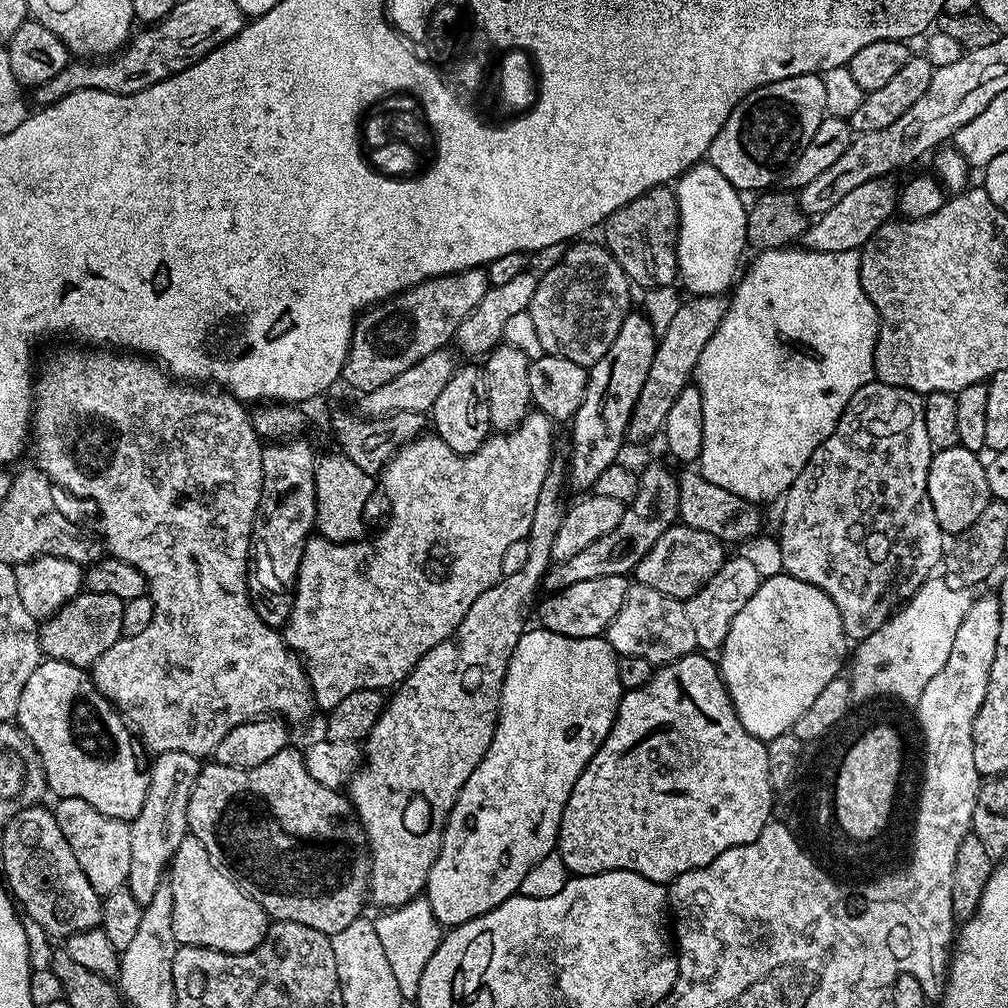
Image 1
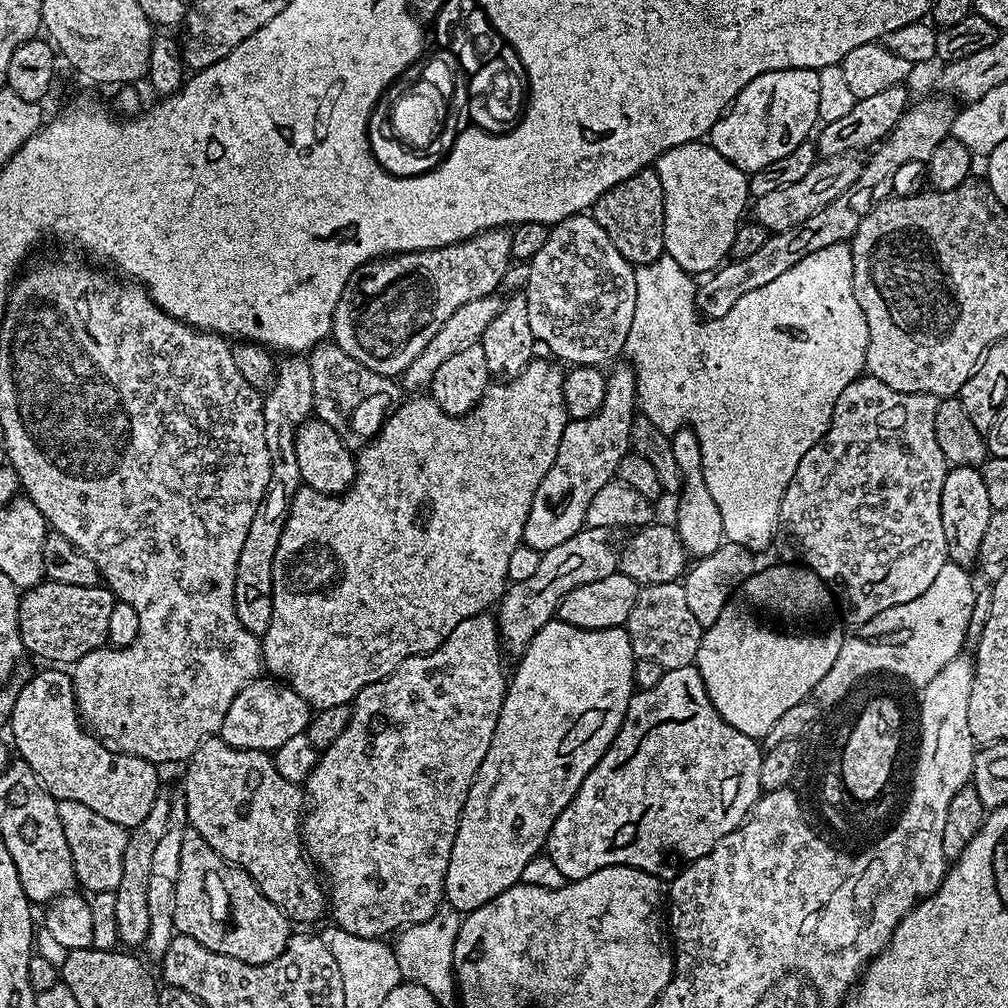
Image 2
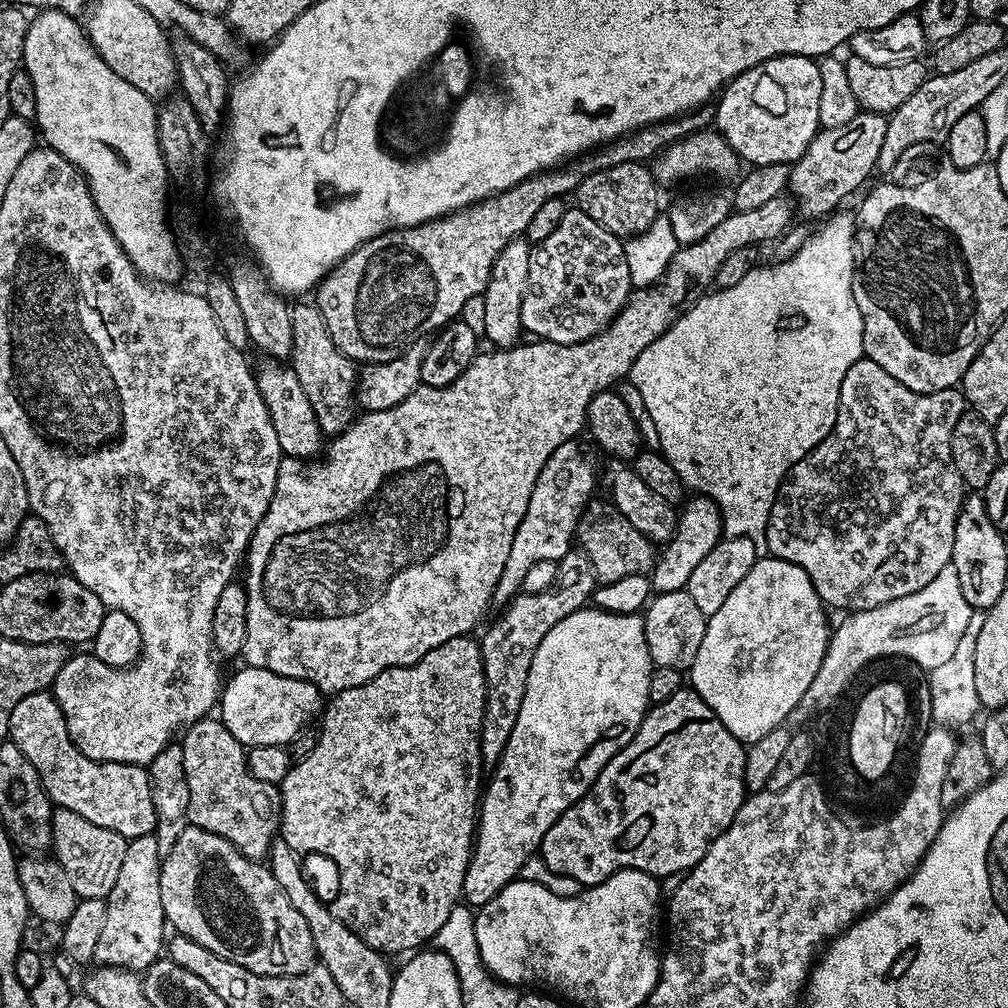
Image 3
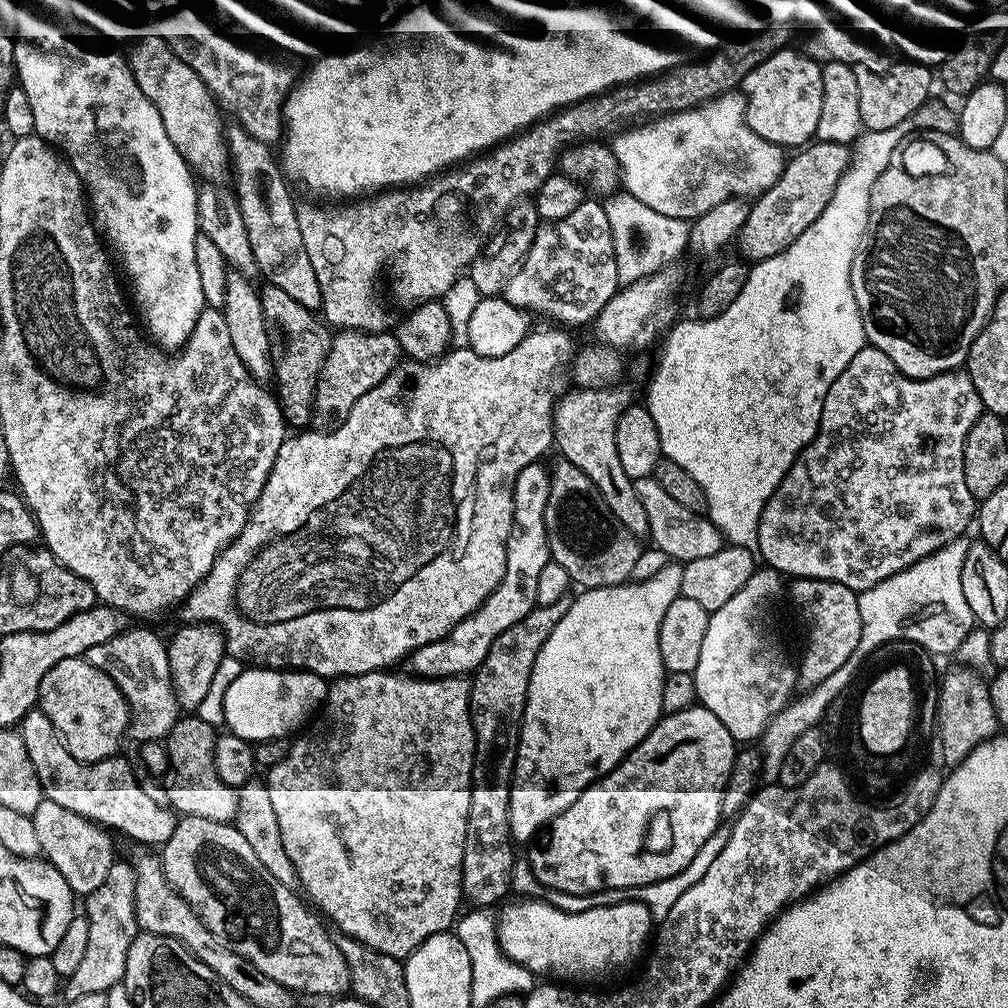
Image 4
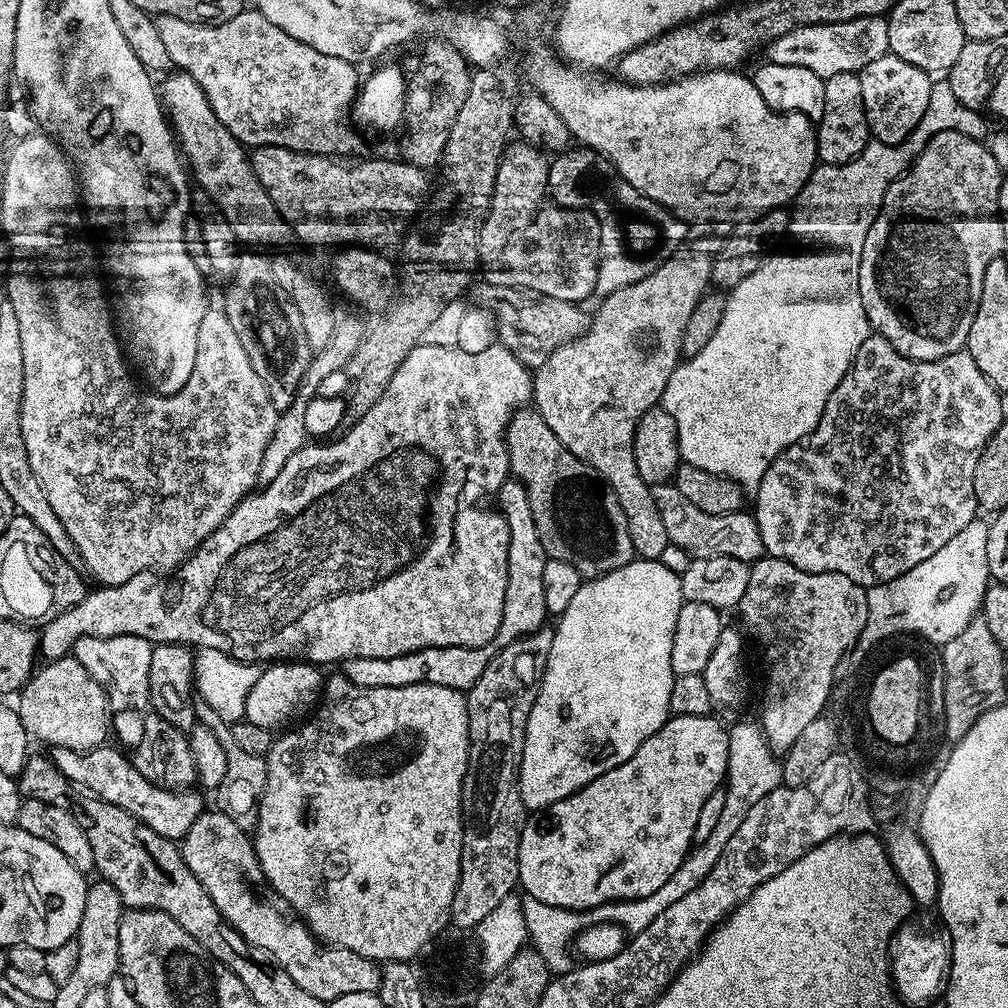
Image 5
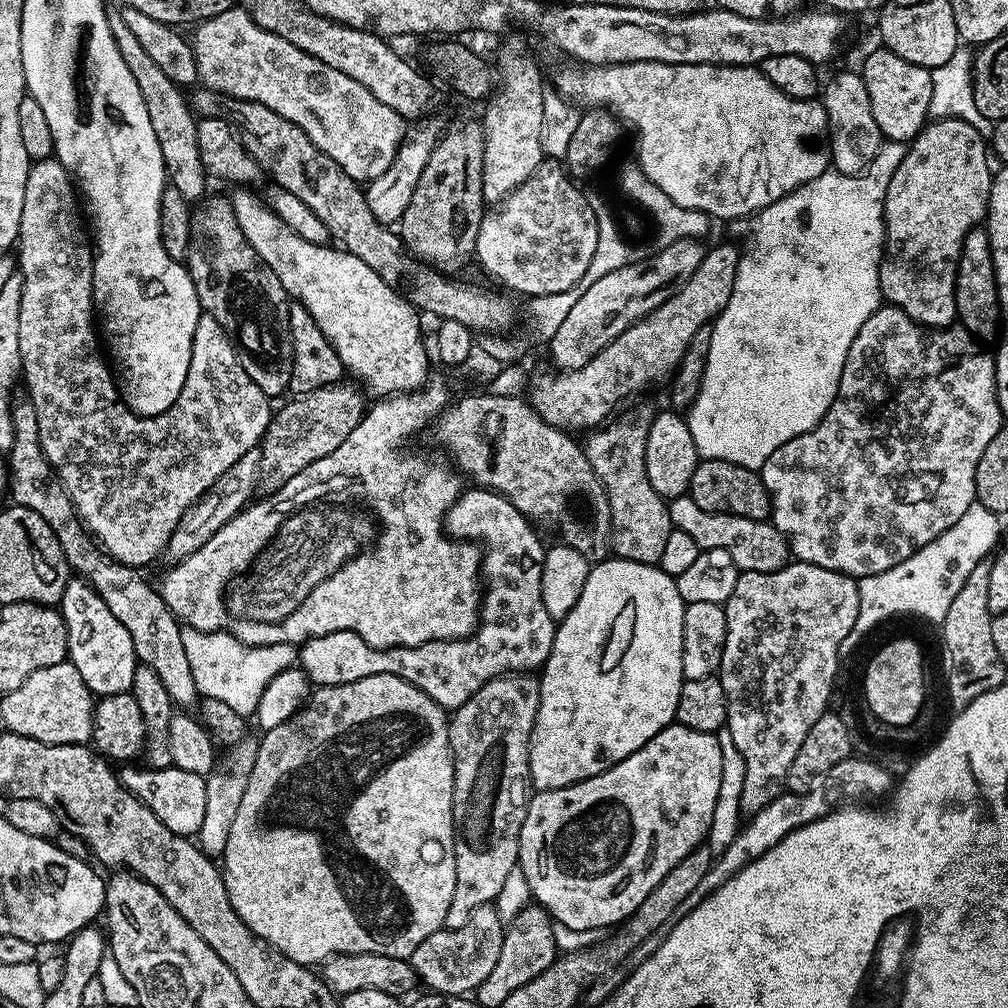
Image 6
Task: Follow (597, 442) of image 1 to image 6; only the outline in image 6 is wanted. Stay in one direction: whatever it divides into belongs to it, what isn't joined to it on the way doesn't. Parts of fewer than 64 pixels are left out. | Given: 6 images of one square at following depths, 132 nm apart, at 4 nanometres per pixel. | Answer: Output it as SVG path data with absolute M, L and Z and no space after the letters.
M472 486L461 491L444 516L444 527L449 536L457 540L475 542L482 552L482 603L480 622L471 636L462 640L435 640L413 648L375 648L353 632L322 634L306 640L298 648L298 664L311 683L316 686L338 686L346 682L358 682L358 678L370 674L394 674L422 690L438 706L445 710L461 708L486 682L509 674L532 674L543 669L554 646L557 621L546 614L546 602L542 602L542 566L546 544L536 537L537 529L502 494L489 488Z

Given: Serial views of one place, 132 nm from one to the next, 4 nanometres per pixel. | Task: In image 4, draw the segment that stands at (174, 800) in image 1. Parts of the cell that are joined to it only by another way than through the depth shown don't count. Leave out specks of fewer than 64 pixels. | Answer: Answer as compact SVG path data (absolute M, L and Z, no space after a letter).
M116 858L107 871L103 883L98 889L86 896L82 915L88 920L86 930L86 954L74 970L74 974L66 977L62 992L68 1000L79 998L81 994L98 994L111 990L115 984L121 983L126 970L126 954L130 950L130 942L138 931L136 927L136 911L134 910L134 886L136 871L127 859Z

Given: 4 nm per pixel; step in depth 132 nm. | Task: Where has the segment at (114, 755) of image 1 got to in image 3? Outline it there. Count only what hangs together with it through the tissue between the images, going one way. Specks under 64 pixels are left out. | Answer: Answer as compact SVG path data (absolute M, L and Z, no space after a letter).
M51 691L26 694L26 698L14 706L14 714L10 714L8 734L18 750L30 758L55 807L74 810L74 814L82 814L82 818L94 822L95 826L114 830L128 840L153 835L155 812L147 767L86 758L86 754L74 746L66 730L66 718Z

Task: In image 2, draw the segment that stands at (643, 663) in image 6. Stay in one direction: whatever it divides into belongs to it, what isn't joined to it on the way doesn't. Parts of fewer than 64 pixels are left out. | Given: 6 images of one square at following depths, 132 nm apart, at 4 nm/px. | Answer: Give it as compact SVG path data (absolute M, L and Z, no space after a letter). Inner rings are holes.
M680 426L676 433L671 433L671 442L675 461L678 462L682 485L676 501L676 520L674 527L678 538L682 538L682 546L688 551L689 557L699 558L706 554L714 554L720 545L725 543L722 530L722 514L718 511L718 502L710 490L706 490L706 478L702 474L702 450L698 438L691 426ZM554 618L528 643L528 648L519 657L520 665L516 673L511 673L506 684L504 701L498 722L494 726L494 738L490 738L490 750L486 750L486 758L482 758L482 766L478 766L478 774L468 791L468 797L464 803L464 809L458 822L458 834L454 838L454 850L450 852L450 866L446 872L444 883L444 899L461 914L467 914L486 906L498 894L502 894L508 888L520 883L522 866L530 862L530 858L541 855L542 849L548 843L548 835L562 810L566 810L568 803L578 794L586 774L594 770L594 766L606 754L608 747L614 742L618 730L624 721L624 715L628 709L628 703L634 691L632 679L634 678L634 666L637 659L632 655L630 638L627 627L616 627L606 629L580 629L578 626L568 625L566 622Z

